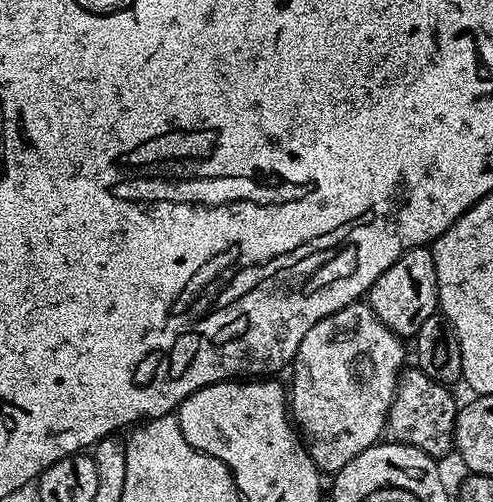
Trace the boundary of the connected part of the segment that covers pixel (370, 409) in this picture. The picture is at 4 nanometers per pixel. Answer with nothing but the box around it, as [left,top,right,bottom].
[290,300,406,475]

